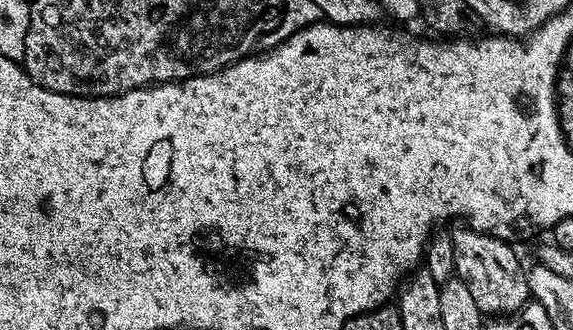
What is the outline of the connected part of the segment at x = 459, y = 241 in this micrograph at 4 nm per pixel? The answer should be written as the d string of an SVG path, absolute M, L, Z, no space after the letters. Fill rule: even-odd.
M469 226L453 229L454 249L456 250L456 276L468 286L473 301L484 314L509 314L523 308L531 299L527 269L522 268L518 256L511 245L487 232L477 232Z

